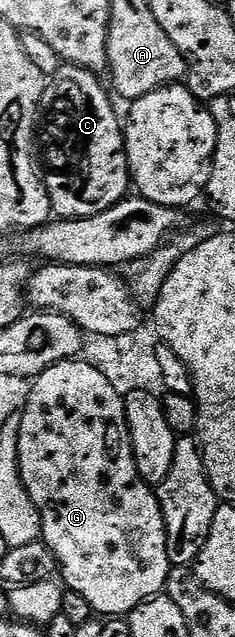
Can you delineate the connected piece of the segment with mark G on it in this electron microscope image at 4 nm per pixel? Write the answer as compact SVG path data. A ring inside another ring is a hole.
M76 358L74 360L62 360L59 364L49 366L42 374L34 377L28 402L21 409L19 469L21 470L25 490L29 494L29 498L33 498L33 502L41 514L41 526L43 527L41 540L55 556L58 564L58 575L60 577L63 575L64 581L62 580L62 583L70 591L81 594L81 598L85 598L85 602L89 602L92 613L103 618L126 617L137 606L141 606L147 600L160 595L166 589L167 579L173 567L169 562L167 531L165 530L158 495L153 491L152 485L146 484L141 479L135 465L135 455L131 449L131 435L127 429L127 416L123 402L124 397L119 395L99 370L88 364L83 358Z

